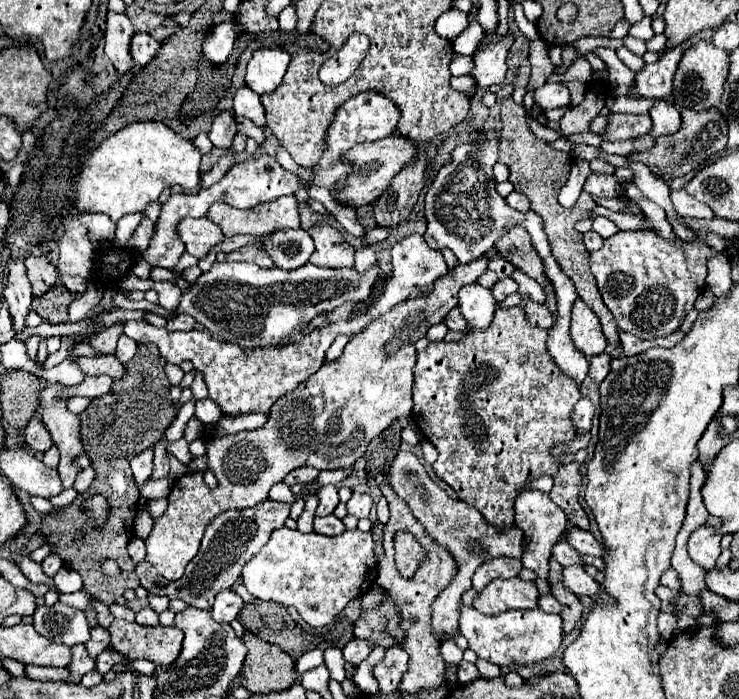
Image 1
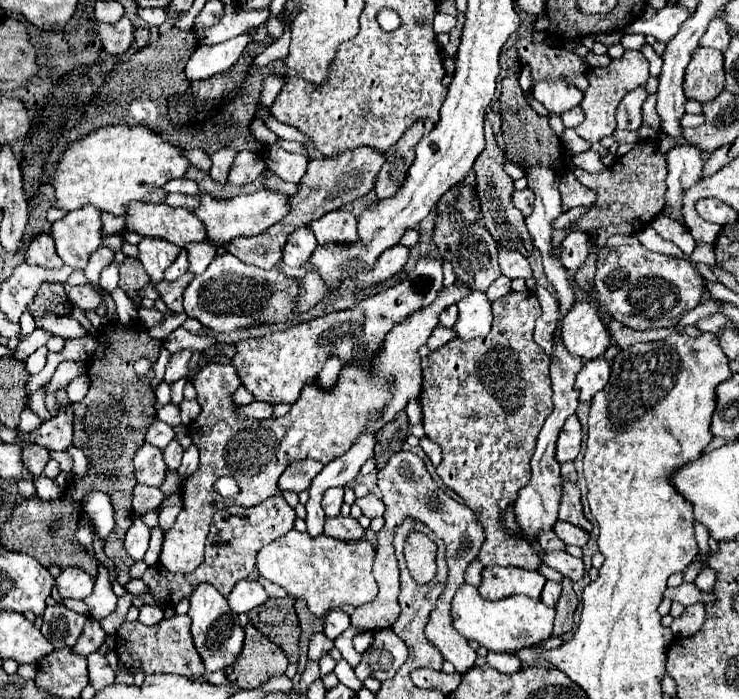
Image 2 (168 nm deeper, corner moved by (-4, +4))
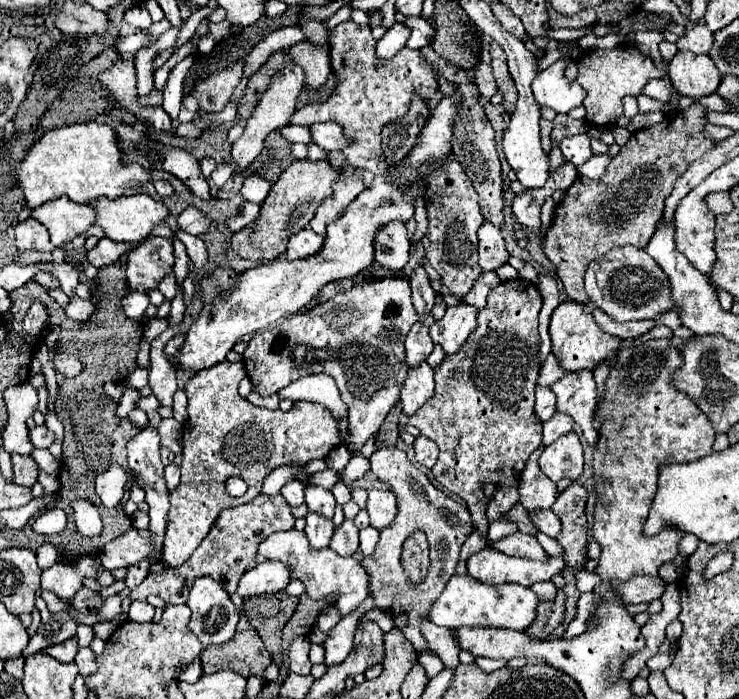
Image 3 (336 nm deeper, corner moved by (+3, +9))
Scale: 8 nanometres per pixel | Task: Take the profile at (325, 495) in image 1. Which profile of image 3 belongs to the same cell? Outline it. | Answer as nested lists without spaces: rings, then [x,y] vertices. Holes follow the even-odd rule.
[[[307,487],[305,489],[305,503],[309,507],[309,511],[317,511],[325,517],[333,517],[333,509],[335,509],[335,497],[329,489],[323,487]]]

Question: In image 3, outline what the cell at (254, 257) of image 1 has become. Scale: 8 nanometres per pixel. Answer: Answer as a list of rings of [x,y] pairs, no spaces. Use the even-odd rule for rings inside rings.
[[[327,159],[321,161],[293,161],[277,179],[277,183],[271,187],[267,199],[263,201],[261,217],[253,227],[245,227],[231,237],[231,247],[241,259],[249,261],[265,261],[265,259],[275,259],[285,253],[289,235],[297,233],[299,229],[307,227],[309,221],[313,219],[317,207],[321,205],[323,199],[331,197],[333,183],[339,177],[341,169],[333,167]]]

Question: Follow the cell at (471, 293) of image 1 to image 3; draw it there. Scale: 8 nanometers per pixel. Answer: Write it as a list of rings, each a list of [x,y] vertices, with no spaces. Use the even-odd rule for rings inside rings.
[[[461,301],[455,307],[447,307],[443,319],[431,325],[433,343],[439,343],[445,353],[457,353],[465,339],[475,331],[477,313],[477,307],[471,307],[469,303]]]

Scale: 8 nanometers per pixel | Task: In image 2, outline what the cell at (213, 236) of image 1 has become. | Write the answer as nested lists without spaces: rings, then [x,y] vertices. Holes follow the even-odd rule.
[[[132,202],[126,206],[126,232],[136,232],[144,238],[162,238],[180,248],[190,242],[202,242],[206,238],[206,230],[202,230],[202,222],[186,208],[172,208],[164,202]]]

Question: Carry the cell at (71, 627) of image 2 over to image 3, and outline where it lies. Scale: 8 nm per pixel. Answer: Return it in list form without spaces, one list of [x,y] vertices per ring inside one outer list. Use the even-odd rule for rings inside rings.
[[[41,597],[37,599],[37,609],[41,613],[41,623],[39,623],[37,633],[29,639],[29,645],[23,649],[23,657],[43,651],[51,645],[63,643],[63,641],[75,637],[75,633],[77,633],[75,621],[67,613],[51,613]]]

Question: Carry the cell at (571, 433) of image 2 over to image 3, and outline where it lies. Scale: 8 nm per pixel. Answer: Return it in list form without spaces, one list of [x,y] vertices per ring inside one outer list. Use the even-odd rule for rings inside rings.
[[[575,431],[565,433],[551,445],[547,445],[541,453],[541,471],[553,479],[559,481],[563,477],[577,479],[583,469],[583,447]]]

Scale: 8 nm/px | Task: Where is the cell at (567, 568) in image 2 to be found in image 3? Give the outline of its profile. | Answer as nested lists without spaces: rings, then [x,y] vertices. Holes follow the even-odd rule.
[[[517,531],[515,535],[509,535],[501,541],[495,541],[493,547],[501,553],[507,553],[507,555],[519,555],[519,557],[527,557],[527,559],[533,559],[533,561],[543,561],[547,559],[547,553],[545,549],[539,545],[539,541],[531,535],[525,535],[521,531]]]

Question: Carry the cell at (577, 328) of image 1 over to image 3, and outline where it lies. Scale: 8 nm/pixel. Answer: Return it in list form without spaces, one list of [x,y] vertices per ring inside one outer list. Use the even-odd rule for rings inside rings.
[[[563,301],[557,305],[557,309],[551,315],[549,333],[553,341],[553,355],[559,359],[561,367],[565,371],[581,371],[581,369],[593,369],[597,363],[601,363],[611,351],[619,349],[621,339],[605,333],[593,319],[591,313],[587,313],[583,303],[575,301]]]

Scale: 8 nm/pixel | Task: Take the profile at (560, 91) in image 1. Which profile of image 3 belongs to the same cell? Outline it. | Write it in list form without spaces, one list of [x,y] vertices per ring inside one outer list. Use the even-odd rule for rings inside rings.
[[[571,57],[559,59],[535,77],[531,89],[539,105],[551,107],[555,113],[567,113],[583,103],[585,99],[583,87],[577,81],[569,81],[565,77],[565,67],[571,61],[573,61]]]

